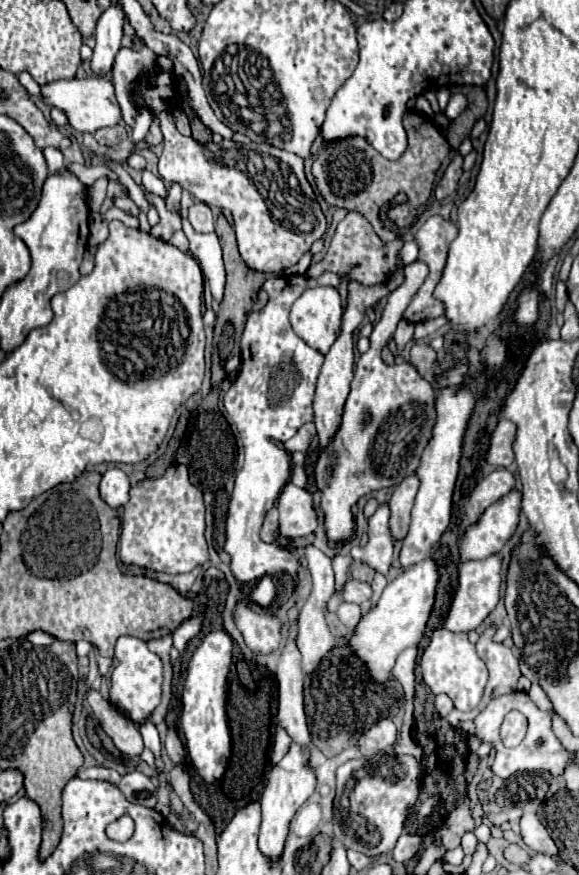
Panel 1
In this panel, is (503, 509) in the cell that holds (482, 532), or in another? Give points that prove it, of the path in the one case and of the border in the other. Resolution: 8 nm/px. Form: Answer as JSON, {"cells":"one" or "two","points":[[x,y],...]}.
{"cells":"one","points":[[496,530]]}

